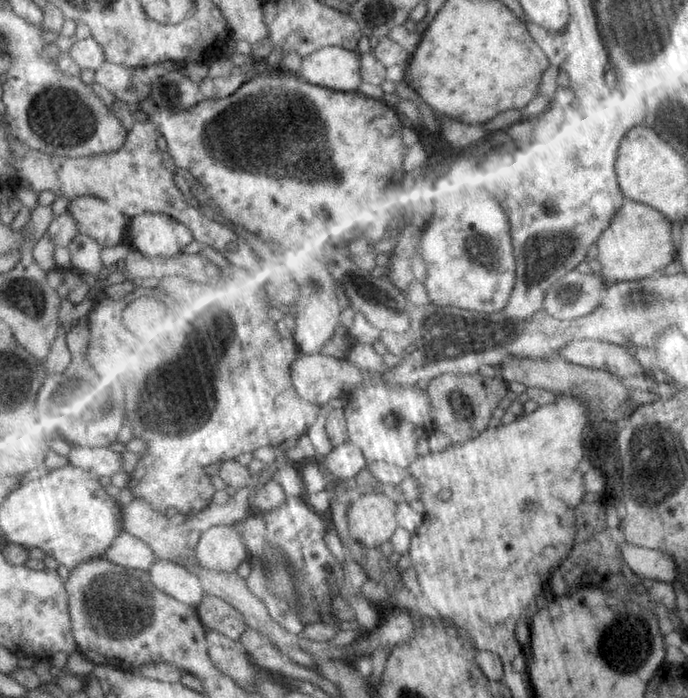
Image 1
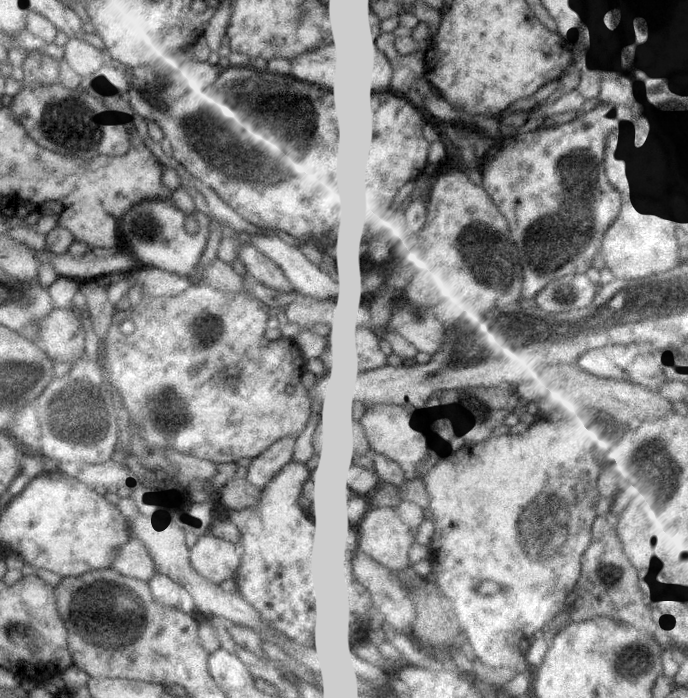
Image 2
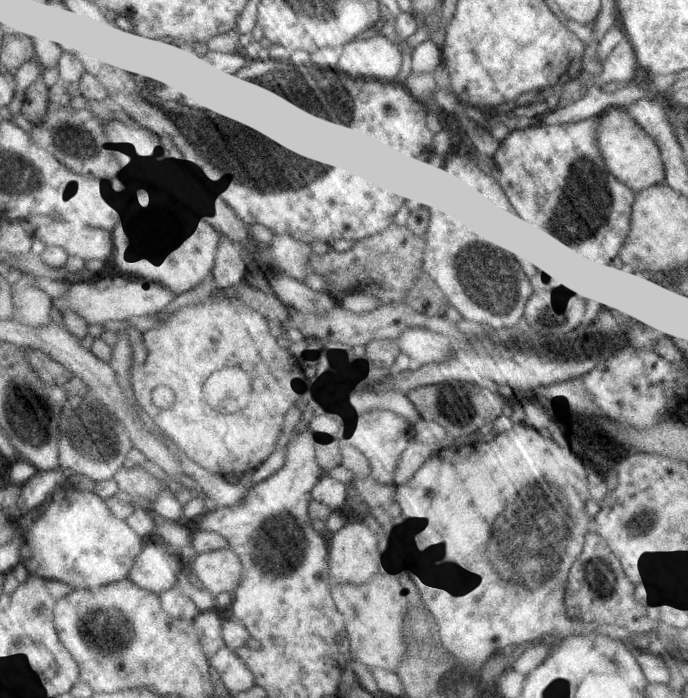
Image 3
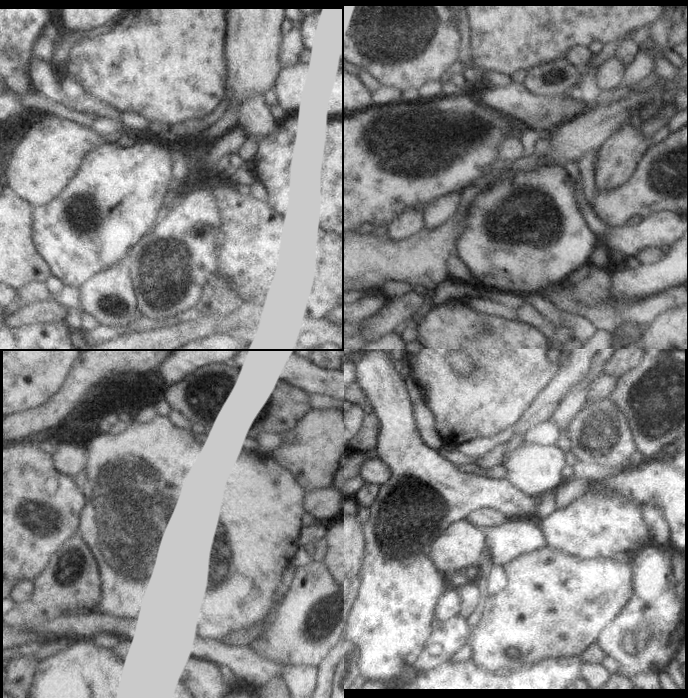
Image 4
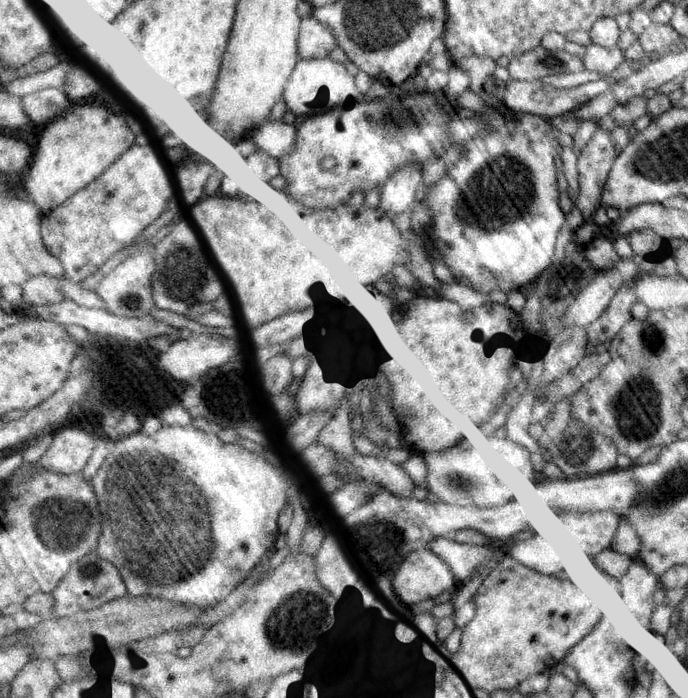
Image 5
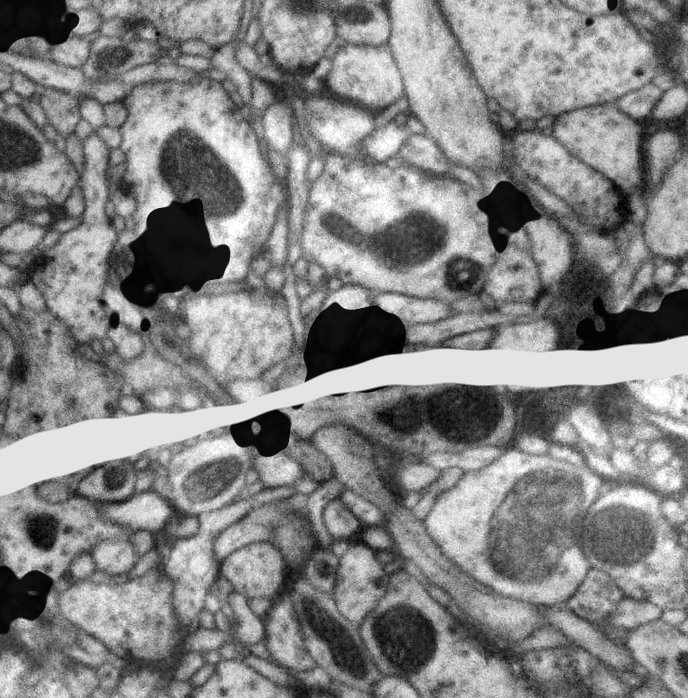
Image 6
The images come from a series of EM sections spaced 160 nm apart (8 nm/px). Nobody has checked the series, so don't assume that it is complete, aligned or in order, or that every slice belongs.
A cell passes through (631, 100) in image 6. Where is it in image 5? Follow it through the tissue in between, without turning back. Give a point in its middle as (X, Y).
(45, 106)

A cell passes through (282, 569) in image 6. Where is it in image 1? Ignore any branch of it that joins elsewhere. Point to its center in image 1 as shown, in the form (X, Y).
(219, 548)

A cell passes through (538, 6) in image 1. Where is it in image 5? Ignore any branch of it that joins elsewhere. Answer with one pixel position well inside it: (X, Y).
(95, 0)

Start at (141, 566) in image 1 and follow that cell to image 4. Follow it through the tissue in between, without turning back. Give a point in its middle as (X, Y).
(514, 537)

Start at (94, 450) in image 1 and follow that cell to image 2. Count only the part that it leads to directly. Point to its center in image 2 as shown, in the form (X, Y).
(112, 473)

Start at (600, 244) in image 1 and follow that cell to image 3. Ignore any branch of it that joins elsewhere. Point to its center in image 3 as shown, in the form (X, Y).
(665, 228)

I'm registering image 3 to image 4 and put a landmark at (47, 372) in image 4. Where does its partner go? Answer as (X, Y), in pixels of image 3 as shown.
(625, 391)

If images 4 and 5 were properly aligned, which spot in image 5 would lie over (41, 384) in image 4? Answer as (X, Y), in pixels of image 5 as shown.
(47, 387)

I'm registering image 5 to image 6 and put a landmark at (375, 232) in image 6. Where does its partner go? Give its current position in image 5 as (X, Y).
(291, 254)

